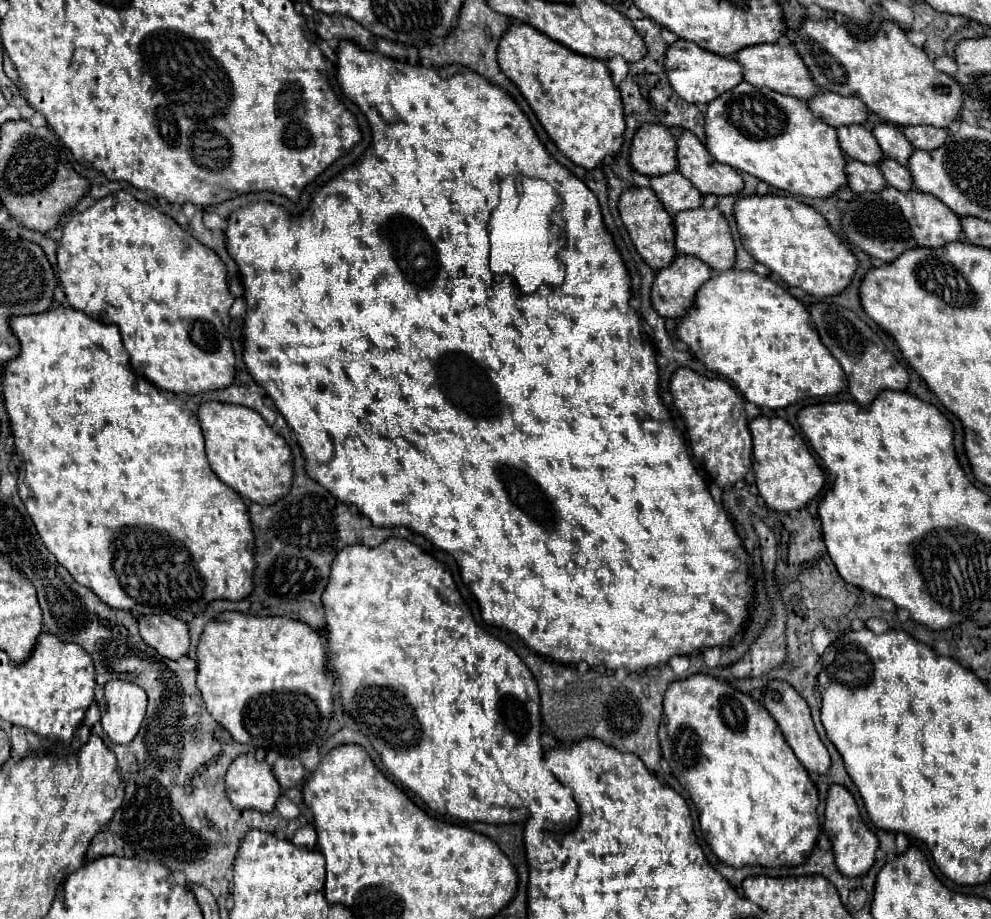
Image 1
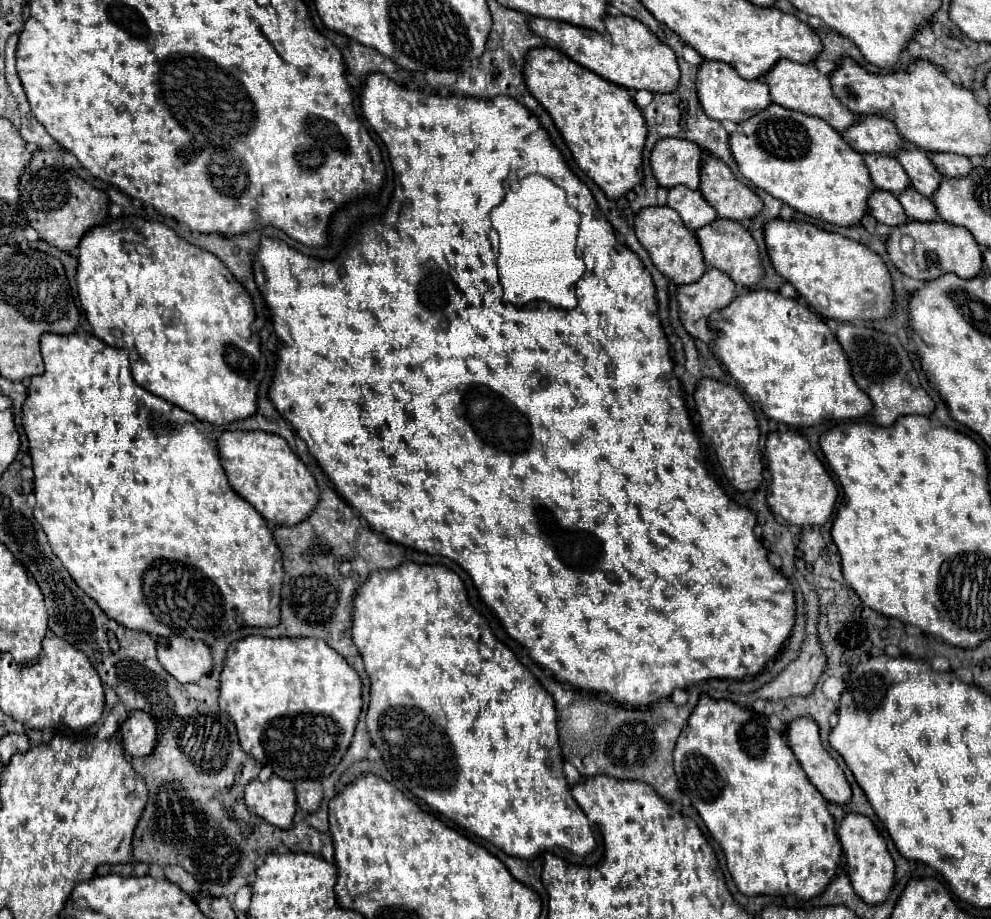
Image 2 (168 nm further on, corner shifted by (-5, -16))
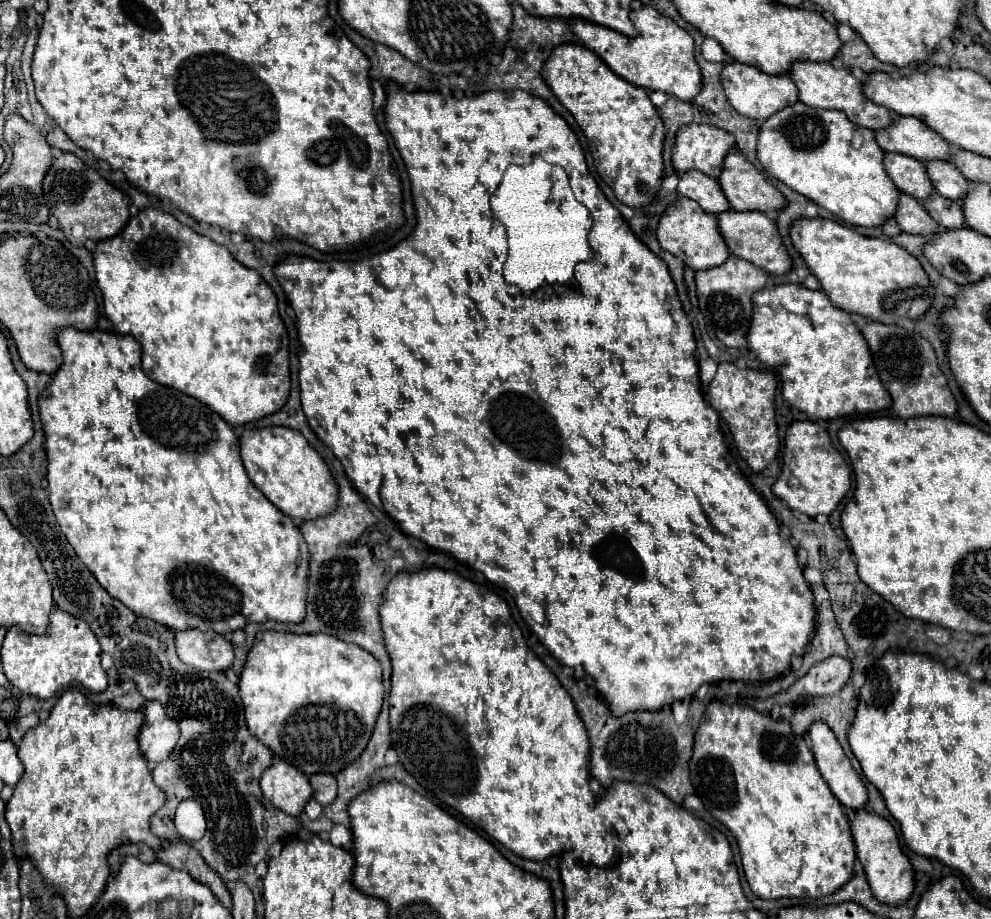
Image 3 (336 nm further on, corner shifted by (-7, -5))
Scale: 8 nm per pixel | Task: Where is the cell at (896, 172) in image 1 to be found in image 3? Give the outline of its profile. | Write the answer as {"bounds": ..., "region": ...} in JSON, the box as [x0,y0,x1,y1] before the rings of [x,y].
{"bounds":[922,195,966,229],"region":[[[930,195],[926,201],[922,201],[924,209],[928,211],[928,215],[942,227],[946,229],[958,229],[962,225],[966,225],[962,209],[958,205],[958,201],[946,199],[942,195]]]}

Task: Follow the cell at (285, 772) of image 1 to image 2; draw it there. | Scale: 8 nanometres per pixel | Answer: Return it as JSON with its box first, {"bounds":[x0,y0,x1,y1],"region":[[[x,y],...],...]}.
{"bounds":[296,780,324,814],"region":[[[298,780],[296,782],[296,798],[300,810],[312,814],[320,808],[324,798],[324,788],[318,780]]]}

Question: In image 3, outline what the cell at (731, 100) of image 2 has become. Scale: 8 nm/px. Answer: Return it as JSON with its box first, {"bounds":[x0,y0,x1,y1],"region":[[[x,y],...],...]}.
{"bounds":[720,61,798,121],"region":[[[726,61],[722,71],[720,71],[720,83],[724,87],[724,93],[728,97],[728,103],[746,117],[752,117],[756,121],[764,121],[772,113],[784,109],[790,103],[798,101],[798,91],[796,85],[790,81],[786,75],[766,75],[760,69],[738,63],[738,61]]]}

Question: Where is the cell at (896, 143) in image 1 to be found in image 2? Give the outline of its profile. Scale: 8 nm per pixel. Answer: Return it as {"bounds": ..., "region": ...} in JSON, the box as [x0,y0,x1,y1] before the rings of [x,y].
{"bounds":[896,148,942,198],"region":[[[906,148],[900,150],[896,154],[896,160],[904,166],[904,170],[908,172],[912,186],[926,198],[934,196],[934,192],[938,190],[940,182],[942,182],[942,174],[936,170],[934,164],[930,164],[930,160],[926,158],[924,150],[918,148]]]}

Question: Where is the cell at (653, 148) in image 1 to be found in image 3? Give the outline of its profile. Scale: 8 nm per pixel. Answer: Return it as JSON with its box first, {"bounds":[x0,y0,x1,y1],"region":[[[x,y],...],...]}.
{"bounds":[672,125,734,177],"region":[[[686,125],[676,133],[672,147],[672,165],[682,175],[686,171],[702,171],[718,177],[724,155],[734,147],[734,137],[712,125]]]}

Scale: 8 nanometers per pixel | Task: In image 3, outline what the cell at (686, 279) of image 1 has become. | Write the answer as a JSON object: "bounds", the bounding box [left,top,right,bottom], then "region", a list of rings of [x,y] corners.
{"bounds":[696,255,768,347],"region":[[[730,255],[722,265],[698,271],[696,277],[696,297],[698,297],[698,307],[700,313],[704,315],[706,323],[712,327],[714,323],[714,333],[716,337],[726,345],[726,347],[744,347],[744,335],[750,325],[752,317],[752,303],[750,297],[754,291],[760,291],[768,283],[768,273],[762,269],[756,269],[752,263]]]}

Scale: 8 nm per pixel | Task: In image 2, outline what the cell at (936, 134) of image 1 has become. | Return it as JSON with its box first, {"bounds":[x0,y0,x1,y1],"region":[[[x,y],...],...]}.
{"bounds":[934,154,974,178],"region":[[[934,154],[934,166],[950,178],[964,178],[974,170],[974,164],[970,162],[970,158],[966,156],[958,156],[958,154]]]}

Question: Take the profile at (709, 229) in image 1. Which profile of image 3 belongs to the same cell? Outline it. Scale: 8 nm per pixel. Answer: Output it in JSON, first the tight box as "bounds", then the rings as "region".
{"bounds":[716,209,792,275],"region":[[[728,209],[728,211],[720,213],[720,215],[716,215],[716,221],[718,221],[718,229],[722,233],[722,239],[726,241],[732,255],[750,261],[752,265],[764,269],[770,275],[784,275],[786,271],[790,271],[792,263],[790,263],[788,253],[782,247],[778,229],[774,225],[774,221],[768,219],[764,213]]]}

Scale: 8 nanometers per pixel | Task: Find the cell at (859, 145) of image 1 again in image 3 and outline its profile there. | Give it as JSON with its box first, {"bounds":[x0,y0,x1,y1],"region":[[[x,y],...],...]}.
{"bounds":[884,153,934,201],"region":[[[886,153],[884,155],[884,169],[894,181],[894,185],[918,201],[924,201],[934,193],[934,187],[926,175],[924,163],[920,159],[898,155],[898,153]]]}

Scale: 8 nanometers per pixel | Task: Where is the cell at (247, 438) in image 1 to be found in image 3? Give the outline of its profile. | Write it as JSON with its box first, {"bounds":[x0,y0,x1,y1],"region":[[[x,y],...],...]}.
{"bounds":[240,427,338,521],"region":[[[288,427],[246,429],[240,435],[240,455],[250,481],[284,515],[296,521],[308,521],[334,511],[338,487],[324,459],[308,445],[304,435]]]}

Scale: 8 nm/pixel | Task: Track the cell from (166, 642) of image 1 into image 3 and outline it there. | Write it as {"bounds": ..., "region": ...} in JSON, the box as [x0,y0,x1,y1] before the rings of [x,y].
{"bounds":[174,631,234,671],"region":[[[176,631],[174,643],[180,661],[200,671],[224,671],[234,661],[232,643],[214,631]]]}

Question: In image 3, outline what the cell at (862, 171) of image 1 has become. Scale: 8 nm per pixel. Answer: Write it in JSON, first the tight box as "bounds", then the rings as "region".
{"bounds":[894,193,940,235],"region":[[[900,193],[900,197],[898,197],[898,207],[896,207],[894,219],[906,233],[930,235],[930,233],[940,231],[938,223],[926,213],[926,209],[920,205],[920,201],[916,201],[914,197],[904,195],[904,193]]]}

